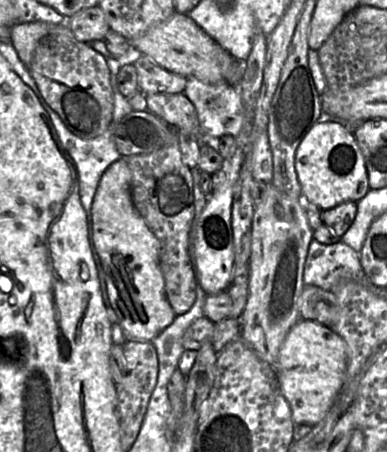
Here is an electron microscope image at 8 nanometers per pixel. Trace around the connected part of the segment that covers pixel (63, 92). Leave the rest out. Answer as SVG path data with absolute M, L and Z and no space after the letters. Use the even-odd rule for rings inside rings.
M67 22L52 26L50 32L39 41L29 70L46 103L74 135L90 140L108 130L113 116L114 99L107 60L88 43L77 40Z

